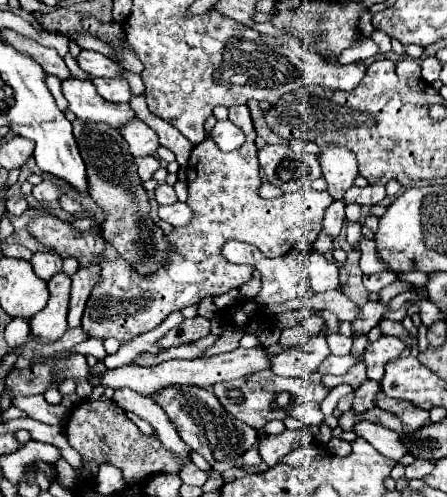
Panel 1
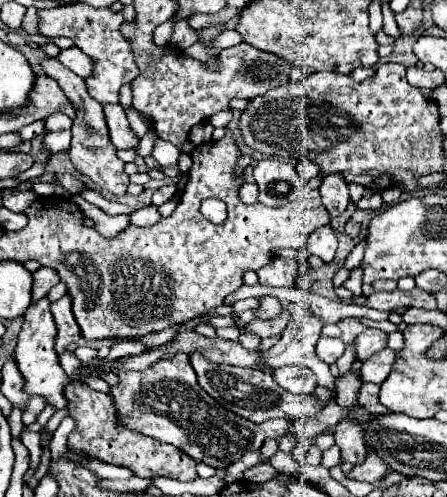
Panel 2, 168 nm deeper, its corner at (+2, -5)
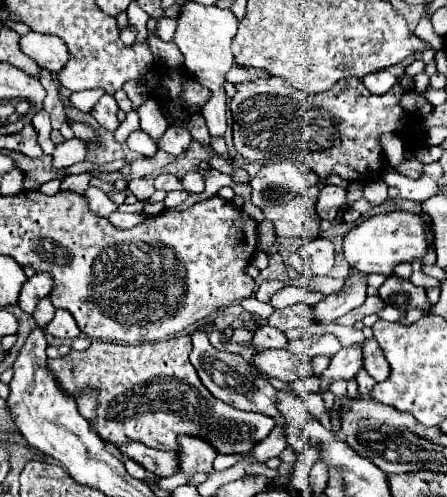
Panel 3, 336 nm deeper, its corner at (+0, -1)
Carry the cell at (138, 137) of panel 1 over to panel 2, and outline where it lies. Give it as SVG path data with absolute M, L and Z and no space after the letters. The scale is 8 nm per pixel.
M103 105L105 109L105 121L107 121L107 129L109 129L109 139L113 141L113 145L117 149L137 149L139 141L133 135L129 121L125 117L125 111L121 105Z

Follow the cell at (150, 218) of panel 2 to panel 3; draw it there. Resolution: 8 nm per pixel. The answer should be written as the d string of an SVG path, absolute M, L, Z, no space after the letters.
M115 211L109 215L109 221L119 227L119 229L129 229L129 227L135 227L139 223L143 223L147 219L147 215L143 213L121 213L121 211Z

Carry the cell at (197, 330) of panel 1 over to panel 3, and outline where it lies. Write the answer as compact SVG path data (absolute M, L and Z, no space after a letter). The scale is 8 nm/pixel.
M287 349L257 351L251 359L251 365L269 377L291 381L291 383L297 379L311 377L311 357L293 355Z

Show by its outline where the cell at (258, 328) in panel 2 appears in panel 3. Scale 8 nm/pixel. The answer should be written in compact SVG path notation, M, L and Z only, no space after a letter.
M261 325L259 331L253 335L253 343L257 349L275 349L287 347L287 337L283 331L273 329L271 325Z

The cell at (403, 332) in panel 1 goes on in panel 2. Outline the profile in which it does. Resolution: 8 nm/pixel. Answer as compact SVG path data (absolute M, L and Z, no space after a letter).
M365 329L355 341L355 359L365 361L369 359L373 353L377 353L379 349L387 347L387 335L379 329Z

